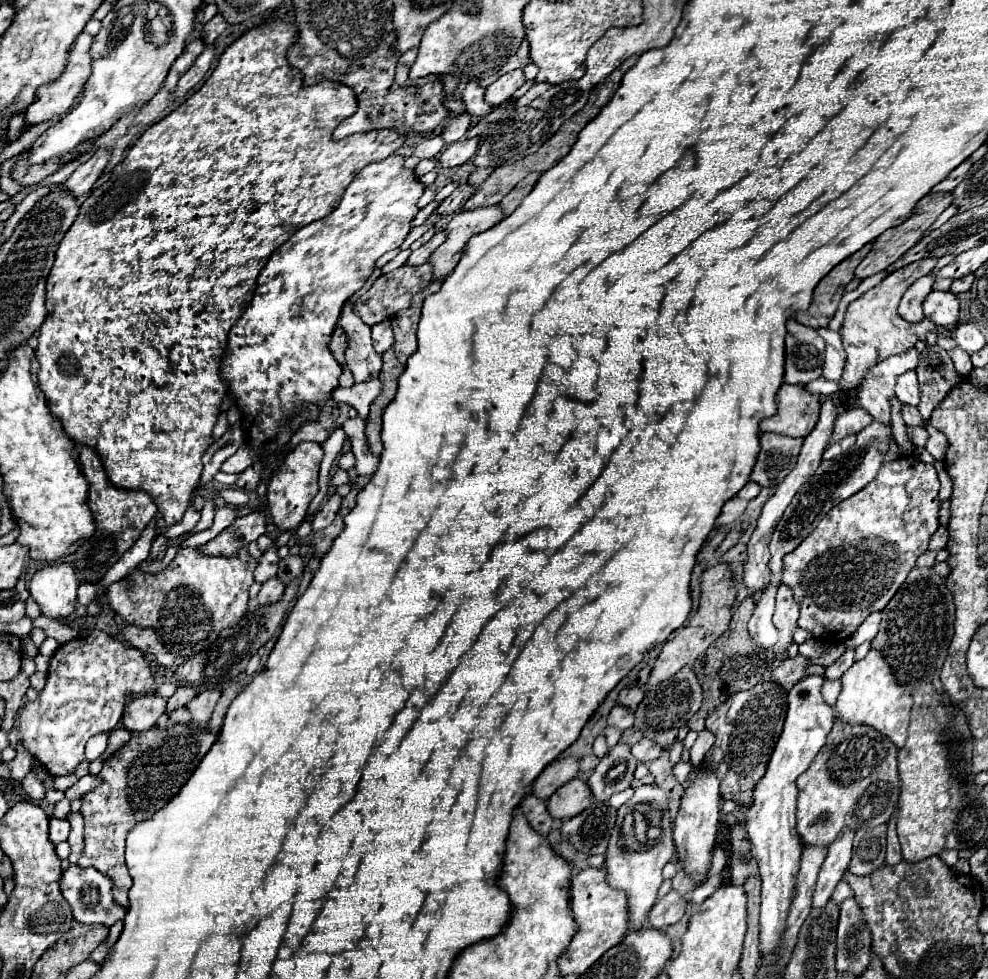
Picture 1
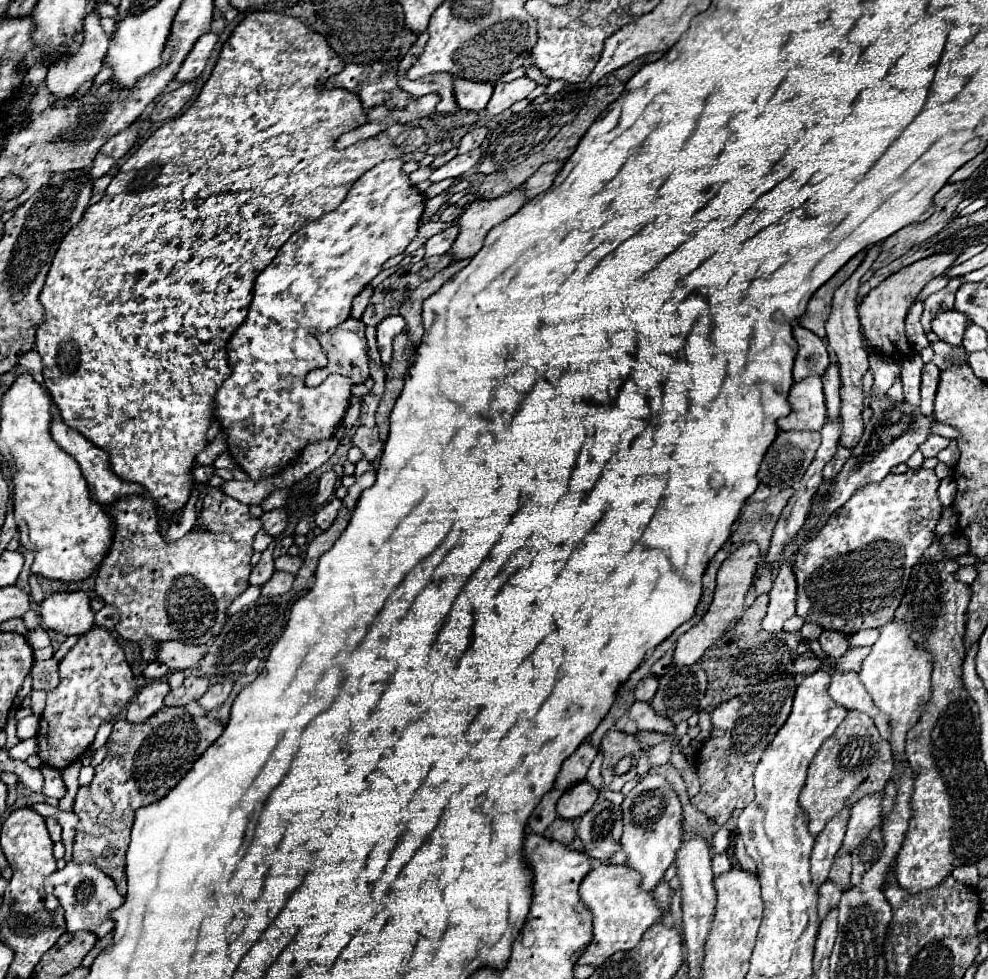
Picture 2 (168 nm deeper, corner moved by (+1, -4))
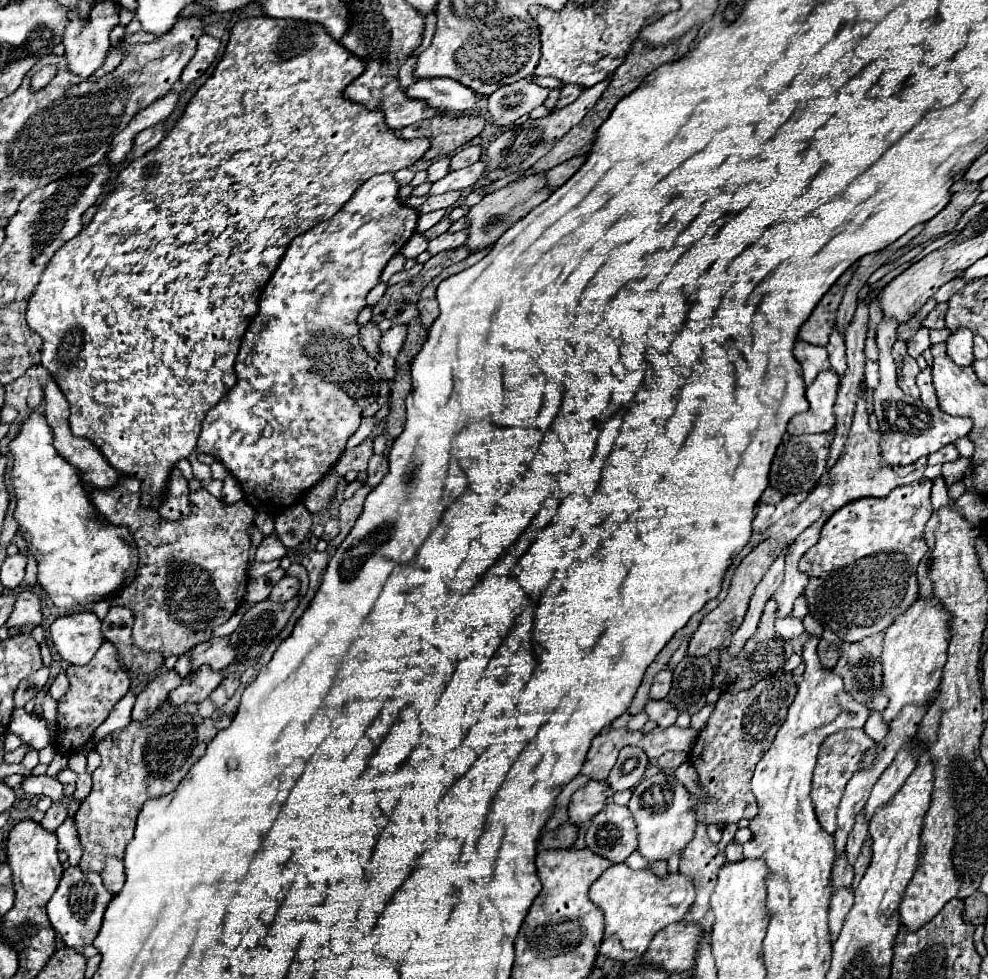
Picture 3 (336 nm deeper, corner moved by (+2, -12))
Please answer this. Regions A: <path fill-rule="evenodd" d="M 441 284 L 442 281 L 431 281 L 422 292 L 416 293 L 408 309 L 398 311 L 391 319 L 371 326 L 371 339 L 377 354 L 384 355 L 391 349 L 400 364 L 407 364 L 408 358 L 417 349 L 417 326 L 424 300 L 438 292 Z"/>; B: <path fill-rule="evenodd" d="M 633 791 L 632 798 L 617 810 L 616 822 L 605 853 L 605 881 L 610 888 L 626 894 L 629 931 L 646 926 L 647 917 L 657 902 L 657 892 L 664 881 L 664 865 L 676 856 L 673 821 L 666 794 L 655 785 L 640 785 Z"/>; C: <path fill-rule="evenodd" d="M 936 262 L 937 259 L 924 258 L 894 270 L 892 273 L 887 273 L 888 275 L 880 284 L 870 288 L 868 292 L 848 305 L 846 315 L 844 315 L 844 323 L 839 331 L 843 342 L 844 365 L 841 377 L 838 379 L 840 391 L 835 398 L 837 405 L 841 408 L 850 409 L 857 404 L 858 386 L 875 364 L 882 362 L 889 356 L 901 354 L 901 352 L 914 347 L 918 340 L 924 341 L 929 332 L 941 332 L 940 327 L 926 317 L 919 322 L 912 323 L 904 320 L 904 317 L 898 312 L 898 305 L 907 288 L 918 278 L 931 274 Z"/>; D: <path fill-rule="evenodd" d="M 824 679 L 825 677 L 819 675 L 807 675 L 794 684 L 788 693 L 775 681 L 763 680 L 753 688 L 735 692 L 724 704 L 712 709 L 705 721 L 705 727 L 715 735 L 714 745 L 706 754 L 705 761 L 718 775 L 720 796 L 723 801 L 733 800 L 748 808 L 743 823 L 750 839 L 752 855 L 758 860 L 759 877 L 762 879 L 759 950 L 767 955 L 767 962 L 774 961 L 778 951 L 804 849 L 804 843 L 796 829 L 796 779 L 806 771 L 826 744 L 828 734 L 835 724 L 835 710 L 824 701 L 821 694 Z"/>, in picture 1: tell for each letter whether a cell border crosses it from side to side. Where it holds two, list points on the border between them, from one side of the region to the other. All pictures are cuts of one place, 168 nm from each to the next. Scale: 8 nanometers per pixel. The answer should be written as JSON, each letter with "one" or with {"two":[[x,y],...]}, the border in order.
{"A":{"two":[[391,319],[390,325],[394,337],[391,349]]},"B":"one","C":"one","D":{"two":[[787,693],[782,729],[770,753],[765,771],[754,786],[753,801],[748,808]]}}

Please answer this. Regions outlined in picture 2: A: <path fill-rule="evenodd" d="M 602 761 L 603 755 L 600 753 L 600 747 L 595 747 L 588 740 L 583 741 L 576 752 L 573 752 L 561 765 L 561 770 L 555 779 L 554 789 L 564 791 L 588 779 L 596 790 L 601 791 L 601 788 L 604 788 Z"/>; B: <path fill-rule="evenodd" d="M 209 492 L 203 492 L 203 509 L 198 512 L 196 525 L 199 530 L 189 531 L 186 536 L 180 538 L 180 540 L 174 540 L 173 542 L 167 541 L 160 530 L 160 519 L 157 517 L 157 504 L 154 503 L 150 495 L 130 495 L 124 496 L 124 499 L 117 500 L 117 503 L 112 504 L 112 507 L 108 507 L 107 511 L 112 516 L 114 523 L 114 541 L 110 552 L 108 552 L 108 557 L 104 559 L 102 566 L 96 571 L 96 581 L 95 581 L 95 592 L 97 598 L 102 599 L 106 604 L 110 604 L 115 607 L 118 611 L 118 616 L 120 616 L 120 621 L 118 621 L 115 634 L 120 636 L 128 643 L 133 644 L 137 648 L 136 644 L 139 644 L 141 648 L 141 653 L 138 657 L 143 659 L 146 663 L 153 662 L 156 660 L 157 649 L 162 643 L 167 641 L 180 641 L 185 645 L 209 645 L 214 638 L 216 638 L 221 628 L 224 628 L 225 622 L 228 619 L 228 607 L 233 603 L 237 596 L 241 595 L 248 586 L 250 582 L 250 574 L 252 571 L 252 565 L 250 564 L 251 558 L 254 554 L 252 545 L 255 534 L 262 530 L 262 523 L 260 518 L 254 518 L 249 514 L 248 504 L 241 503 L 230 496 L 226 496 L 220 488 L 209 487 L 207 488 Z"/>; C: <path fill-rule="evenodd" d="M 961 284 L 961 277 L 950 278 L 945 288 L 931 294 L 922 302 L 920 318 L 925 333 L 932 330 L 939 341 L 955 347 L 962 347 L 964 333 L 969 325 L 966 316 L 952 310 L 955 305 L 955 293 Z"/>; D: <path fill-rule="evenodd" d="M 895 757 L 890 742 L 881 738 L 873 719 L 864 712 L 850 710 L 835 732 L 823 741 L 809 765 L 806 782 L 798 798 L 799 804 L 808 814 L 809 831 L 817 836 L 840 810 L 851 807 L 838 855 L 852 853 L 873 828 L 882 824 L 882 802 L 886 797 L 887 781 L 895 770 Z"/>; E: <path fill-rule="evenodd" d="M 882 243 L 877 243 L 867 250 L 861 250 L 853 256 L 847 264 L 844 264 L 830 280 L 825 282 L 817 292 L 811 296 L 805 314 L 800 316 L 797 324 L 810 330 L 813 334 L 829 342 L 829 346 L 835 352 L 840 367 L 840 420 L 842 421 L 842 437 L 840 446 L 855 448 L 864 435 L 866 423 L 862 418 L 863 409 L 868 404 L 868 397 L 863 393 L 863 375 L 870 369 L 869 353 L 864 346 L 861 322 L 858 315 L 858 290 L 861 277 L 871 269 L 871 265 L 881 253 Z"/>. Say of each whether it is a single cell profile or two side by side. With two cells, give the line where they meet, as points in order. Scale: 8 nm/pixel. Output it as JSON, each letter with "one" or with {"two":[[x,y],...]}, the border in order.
{"A":{"two":[[600,753],[590,763],[587,770],[587,778]]},"B":"one","C":{"two":[[951,310],[941,311],[932,320],[932,329]]},"D":{"two":[[885,789],[881,788],[878,791],[866,793],[851,807]]},"E":{"two":[[867,250],[864,258],[852,274],[833,293],[830,313],[825,323],[825,339]]}}

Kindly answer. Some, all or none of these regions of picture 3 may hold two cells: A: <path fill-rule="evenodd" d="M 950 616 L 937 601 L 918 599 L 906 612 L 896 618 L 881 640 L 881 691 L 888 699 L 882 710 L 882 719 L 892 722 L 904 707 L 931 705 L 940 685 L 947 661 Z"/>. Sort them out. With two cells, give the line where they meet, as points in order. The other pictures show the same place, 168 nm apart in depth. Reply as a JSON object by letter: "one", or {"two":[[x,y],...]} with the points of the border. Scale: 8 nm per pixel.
{"A":"one"}

